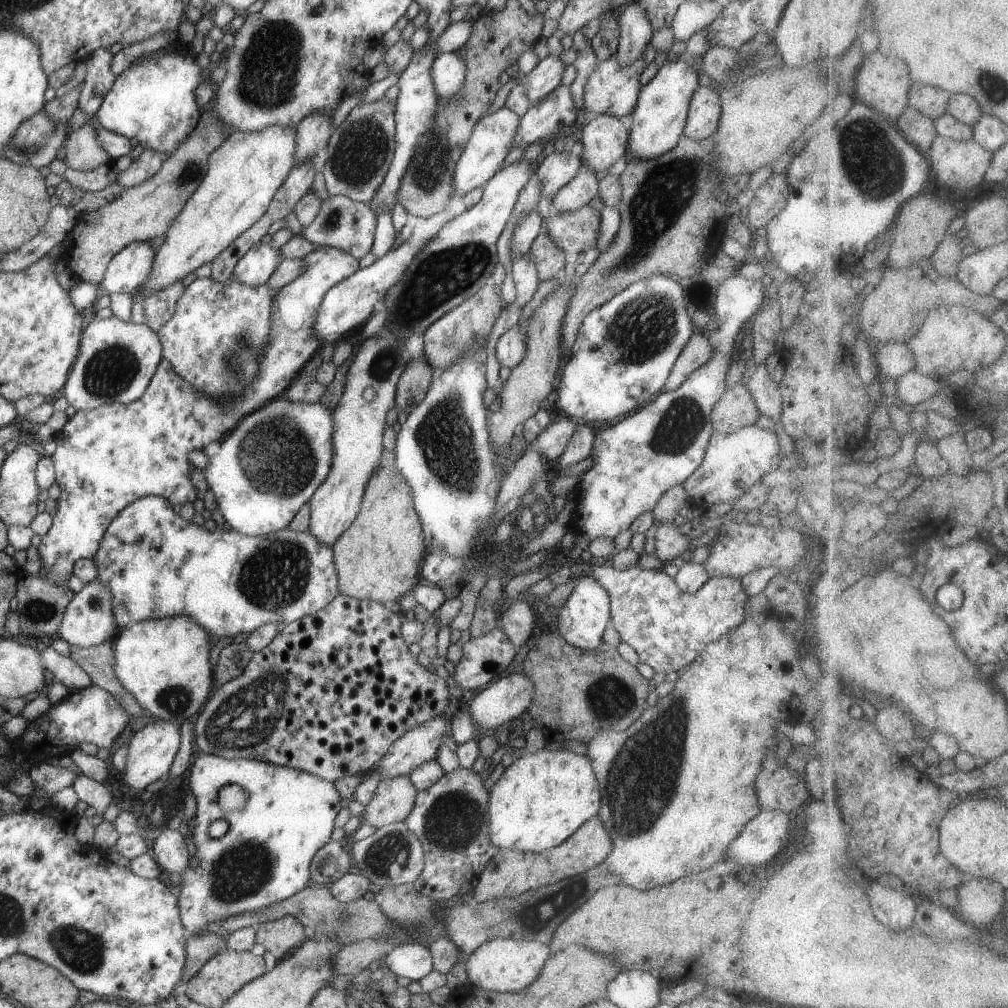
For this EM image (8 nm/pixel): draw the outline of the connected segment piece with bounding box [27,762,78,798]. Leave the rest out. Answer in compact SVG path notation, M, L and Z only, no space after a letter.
M46 762L33 764L27 773L34 788L42 791L41 794L48 798L52 798L53 794L56 794L59 790L72 786L78 776L70 769L55 767Z

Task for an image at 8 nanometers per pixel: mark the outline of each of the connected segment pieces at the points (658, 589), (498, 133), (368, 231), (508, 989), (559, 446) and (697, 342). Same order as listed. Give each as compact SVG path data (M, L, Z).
M595 562L594 577L611 600L610 626L620 634L621 642L626 642L639 656L639 662L648 664L655 672L668 674L674 670L681 671L715 640L723 634L742 624L747 613L749 594L740 577L710 577L700 590L685 593L678 588L674 579L660 569L644 569L638 564L626 570L616 570L613 566Z
M502 107L494 114L484 116L474 125L472 136L468 139L455 168L453 196L459 194L464 196L472 189L483 187L485 182L488 182L503 167L506 156L514 147L520 119L521 117L515 112Z
M328 195L310 226L305 226L303 237L316 246L334 247L361 259L371 252L377 216L367 204L356 202L346 195Z
M496 937L479 946L471 955L466 956L466 972L469 986L495 993L515 993L540 974L540 968L548 960L549 947L534 941L519 941L515 938Z
M568 416L554 420L554 423L540 433L538 439L530 441L528 446L530 449L537 449L541 458L558 460L577 426L578 422Z
M693 334L686 346L682 349L678 360L674 363L670 376L664 384L664 390L678 388L684 380L688 379L696 368L706 364L712 356L712 346L707 334Z

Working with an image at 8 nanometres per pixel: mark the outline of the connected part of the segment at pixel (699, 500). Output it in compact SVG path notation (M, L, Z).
M748 425L730 434L712 432L700 466L684 481L684 488L696 506L708 508L714 503L738 500L762 475L780 468L780 444L775 431Z

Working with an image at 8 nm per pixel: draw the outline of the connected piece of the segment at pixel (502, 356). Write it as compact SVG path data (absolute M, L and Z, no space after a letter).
M522 324L513 325L500 336L496 344L496 356L503 367L513 369L527 355L527 334Z

